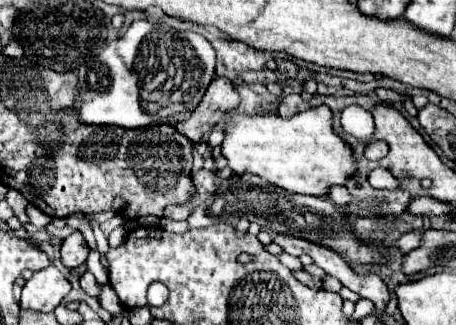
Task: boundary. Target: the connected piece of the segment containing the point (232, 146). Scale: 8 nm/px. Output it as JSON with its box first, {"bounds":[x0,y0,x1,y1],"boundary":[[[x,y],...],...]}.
{"bounds":[222,106,356,196],"boundary":[[[328,106],[298,112],[292,118],[242,112],[232,112],[232,116],[236,120],[226,126],[222,154],[236,174],[250,172],[288,192],[310,196],[326,196],[332,186],[344,186],[356,174],[352,148],[334,132],[332,110]]]}

